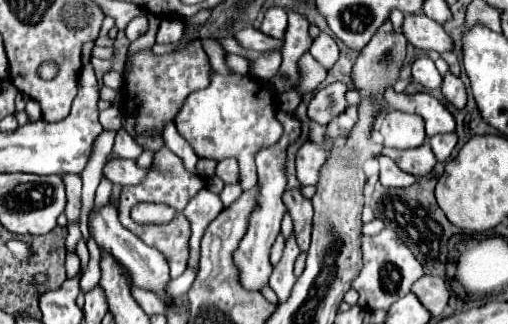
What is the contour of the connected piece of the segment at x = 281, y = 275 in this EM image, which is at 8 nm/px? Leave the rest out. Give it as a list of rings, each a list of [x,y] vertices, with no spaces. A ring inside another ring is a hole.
[[[294,236],[286,242],[286,248],[284,248],[284,256],[282,260],[274,266],[274,272],[270,276],[270,288],[276,292],[278,296],[278,302],[284,302],[296,282],[296,276],[294,276],[294,260],[296,256],[300,254],[296,242],[294,242]]]

